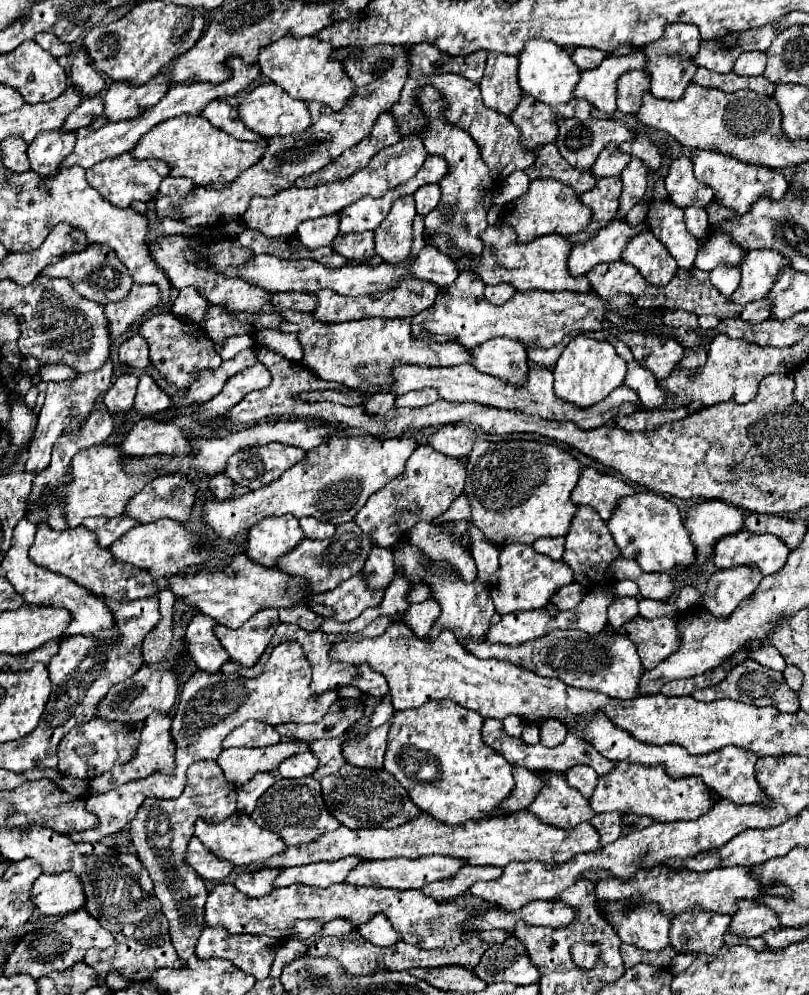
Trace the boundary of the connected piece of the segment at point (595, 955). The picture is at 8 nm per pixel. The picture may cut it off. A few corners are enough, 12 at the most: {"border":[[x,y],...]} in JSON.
{"border":[[576,943],[570,957],[580,969],[592,969],[600,959],[596,943]]}

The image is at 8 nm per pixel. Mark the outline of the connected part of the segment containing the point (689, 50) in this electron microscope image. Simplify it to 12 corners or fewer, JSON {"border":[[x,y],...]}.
{"border":[[672,23],[648,45],[650,93],[680,99],[696,65],[698,27]]}

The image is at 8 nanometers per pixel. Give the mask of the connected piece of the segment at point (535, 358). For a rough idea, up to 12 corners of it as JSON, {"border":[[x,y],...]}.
{"border":[[570,339],[550,349],[530,347],[528,359],[536,365],[554,367]]}

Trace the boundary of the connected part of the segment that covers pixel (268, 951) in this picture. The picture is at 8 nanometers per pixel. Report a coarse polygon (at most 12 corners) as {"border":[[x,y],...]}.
{"border":[[206,927],[200,959],[222,957],[266,979],[282,941]]}

